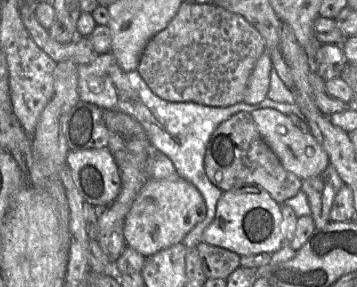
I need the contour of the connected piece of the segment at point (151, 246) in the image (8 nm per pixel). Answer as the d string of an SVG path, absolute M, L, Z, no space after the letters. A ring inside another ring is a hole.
M179 177L172 180L149 178L134 201L124 224L126 245L144 257L182 242L185 236L206 216L206 204L199 190Z

